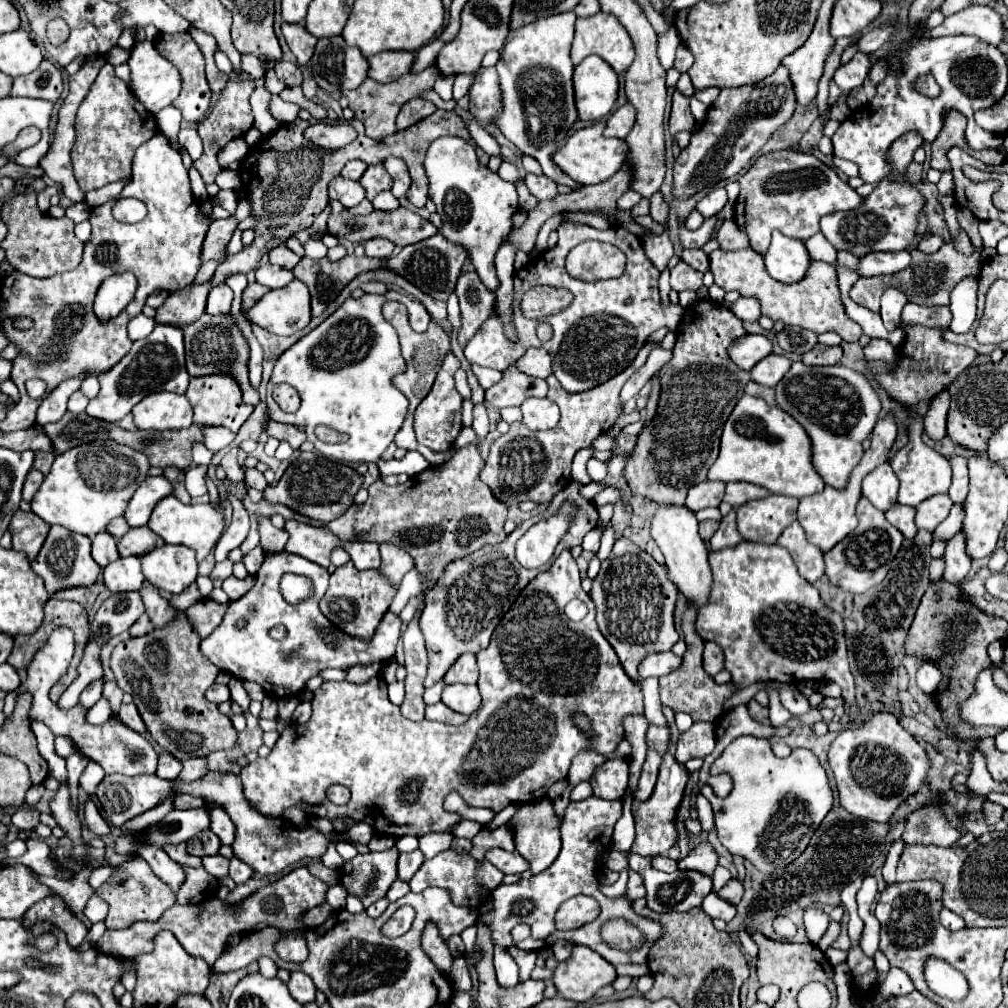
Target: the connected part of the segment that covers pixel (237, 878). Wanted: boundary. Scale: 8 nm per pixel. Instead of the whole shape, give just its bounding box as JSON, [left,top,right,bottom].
[229,859,255,885]

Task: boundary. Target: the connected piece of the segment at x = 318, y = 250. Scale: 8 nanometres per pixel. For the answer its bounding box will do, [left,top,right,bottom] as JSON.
[305,239,327,260]

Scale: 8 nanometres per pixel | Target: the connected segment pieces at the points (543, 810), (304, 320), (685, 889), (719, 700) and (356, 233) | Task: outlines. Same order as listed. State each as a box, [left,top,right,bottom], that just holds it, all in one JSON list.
[[509,799,561,875],[249,279,311,335],[629,853,711,913],[659,603,737,721],[327,201,437,247]]

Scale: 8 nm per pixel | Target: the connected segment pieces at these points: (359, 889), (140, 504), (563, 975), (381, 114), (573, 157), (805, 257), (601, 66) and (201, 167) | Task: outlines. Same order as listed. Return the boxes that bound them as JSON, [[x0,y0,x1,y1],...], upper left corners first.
[[339,849,397,907],[123,477,171,527],[553,945,615,1003],[341,67,439,141],[553,121,629,185],[763,231,809,283],[573,55,617,121],[193,75,255,183]]

